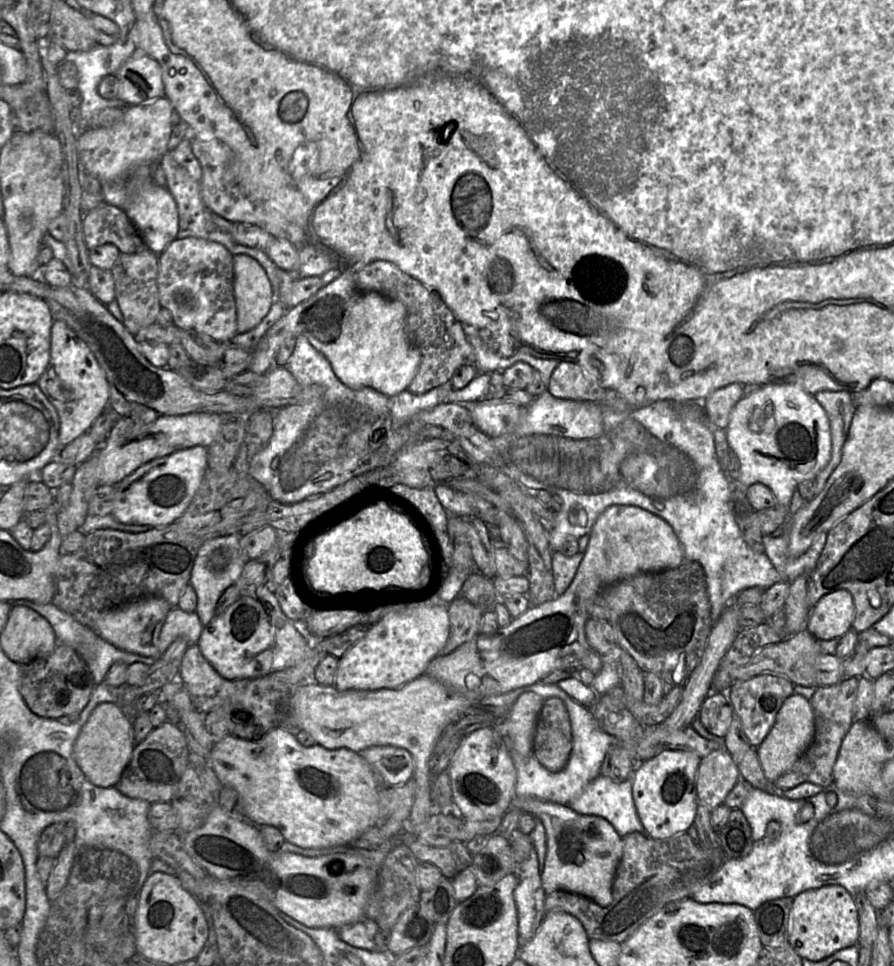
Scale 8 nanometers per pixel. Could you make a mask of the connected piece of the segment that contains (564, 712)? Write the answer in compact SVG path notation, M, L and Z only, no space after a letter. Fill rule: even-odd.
M559 698L545 699L537 717L533 755L550 772L562 771L573 748L568 710Z

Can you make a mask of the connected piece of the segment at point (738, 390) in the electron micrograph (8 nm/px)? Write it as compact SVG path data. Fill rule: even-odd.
M732 383L712 392L701 401L709 423L725 430L729 424L732 409L742 397L743 385L739 383Z

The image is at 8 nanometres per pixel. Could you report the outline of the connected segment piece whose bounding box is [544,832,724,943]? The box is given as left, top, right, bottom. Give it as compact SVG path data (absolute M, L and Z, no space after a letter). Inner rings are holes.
M632 832L622 841L622 857L613 880L609 905L601 906L583 895L556 890L545 897L545 913L569 913L580 921L590 939L623 943L667 904L691 898L724 863L721 858L709 855L701 845L696 844L688 832L667 839L653 839L640 832Z

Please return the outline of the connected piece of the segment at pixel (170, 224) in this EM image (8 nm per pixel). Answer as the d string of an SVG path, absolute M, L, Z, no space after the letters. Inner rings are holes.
M148 181L123 210L146 247L158 256L177 239L178 209L167 188Z

